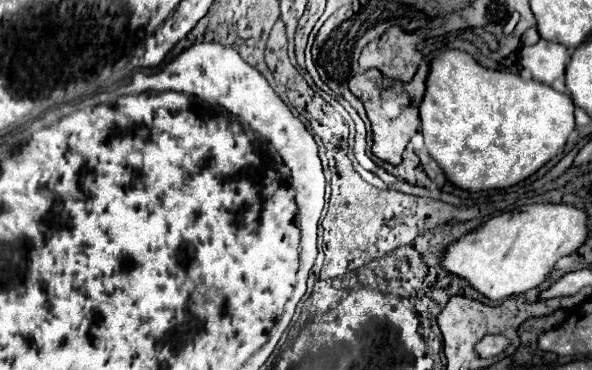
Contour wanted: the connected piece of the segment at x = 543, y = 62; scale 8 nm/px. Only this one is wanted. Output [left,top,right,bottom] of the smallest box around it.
[521,40,569,84]

